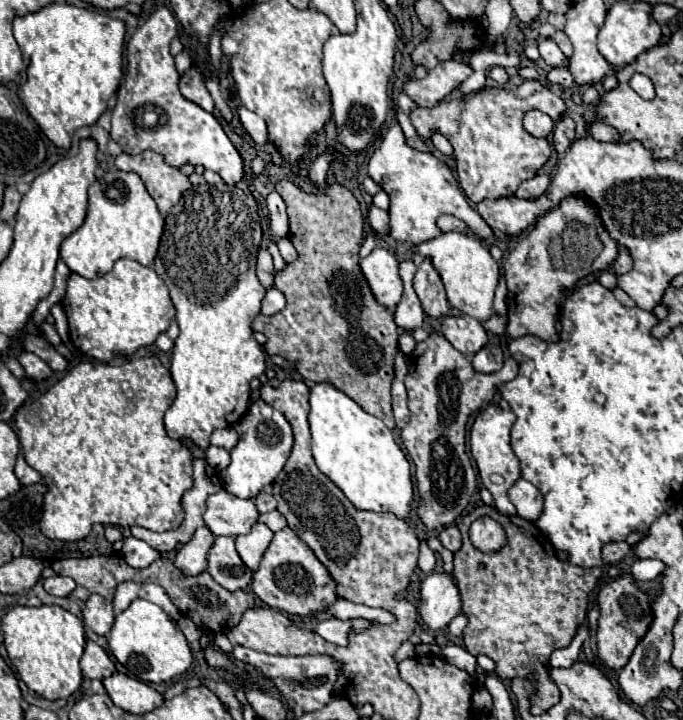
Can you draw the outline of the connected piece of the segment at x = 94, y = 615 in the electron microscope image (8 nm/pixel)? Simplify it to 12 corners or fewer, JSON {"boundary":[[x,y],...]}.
{"boundary":[[91,594],[83,606],[85,626],[109,634],[115,614],[111,602]]}

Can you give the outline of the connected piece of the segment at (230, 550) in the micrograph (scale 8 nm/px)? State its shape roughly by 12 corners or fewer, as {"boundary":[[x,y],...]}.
{"boundary":[[217,536],[207,572],[227,590],[247,590],[253,578],[235,538]]}

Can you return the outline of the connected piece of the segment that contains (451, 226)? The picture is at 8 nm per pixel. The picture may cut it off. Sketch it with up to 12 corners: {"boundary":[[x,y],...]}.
{"boundary":[[443,214],[437,226],[443,232],[465,232],[463,220]]}

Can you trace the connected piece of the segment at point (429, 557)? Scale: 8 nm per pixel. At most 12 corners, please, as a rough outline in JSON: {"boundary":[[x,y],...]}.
{"boundary":[[421,542],[419,568],[429,574],[435,568],[435,554]]}

